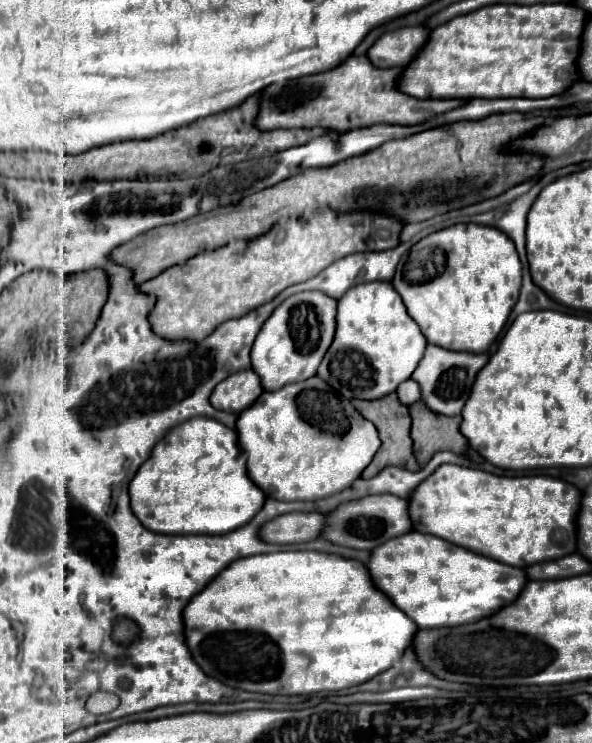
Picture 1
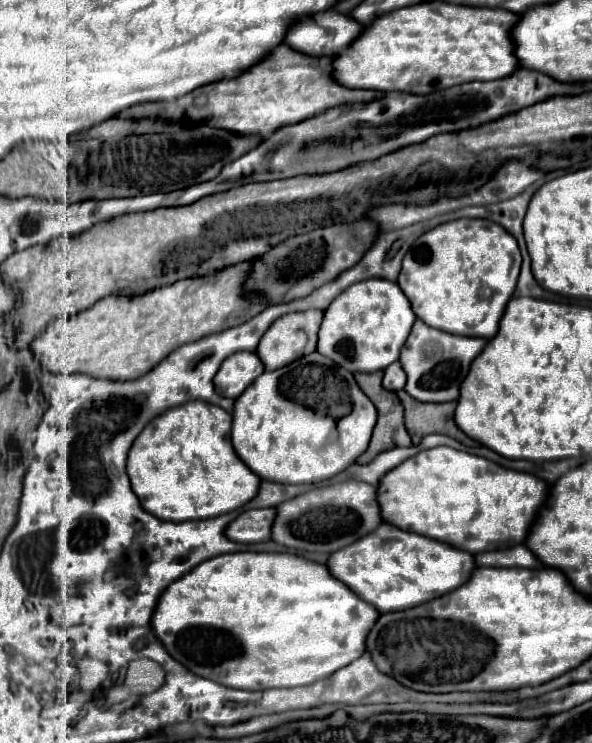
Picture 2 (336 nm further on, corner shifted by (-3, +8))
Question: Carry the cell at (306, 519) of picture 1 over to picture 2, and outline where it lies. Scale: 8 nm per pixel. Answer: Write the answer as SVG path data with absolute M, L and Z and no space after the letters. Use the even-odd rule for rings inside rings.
M274 508L246 510L226 528L226 536L232 542L242 542L242 544L266 542L270 540L272 522L274 522Z

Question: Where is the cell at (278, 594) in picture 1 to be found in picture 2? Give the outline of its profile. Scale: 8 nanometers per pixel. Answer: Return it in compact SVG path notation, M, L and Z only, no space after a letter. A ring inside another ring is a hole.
M220 554L174 580L158 598L152 632L166 652L200 678L240 690L306 686L348 666L364 654L366 632L378 610L334 580L326 566L292 554Z

